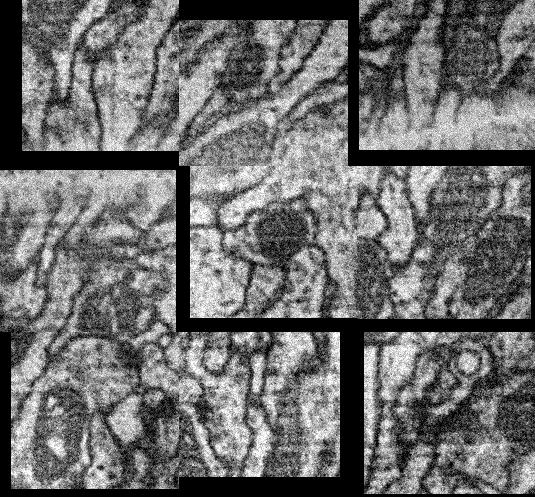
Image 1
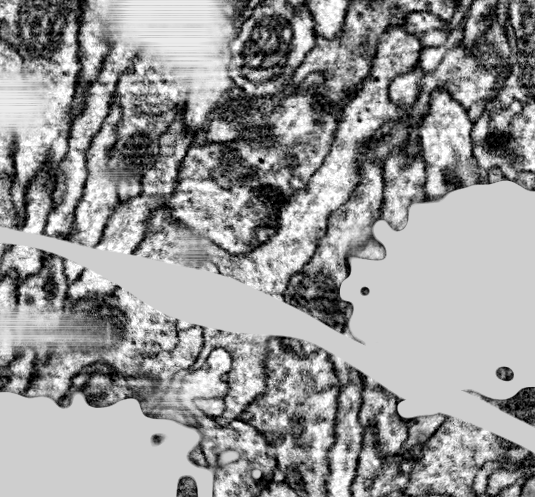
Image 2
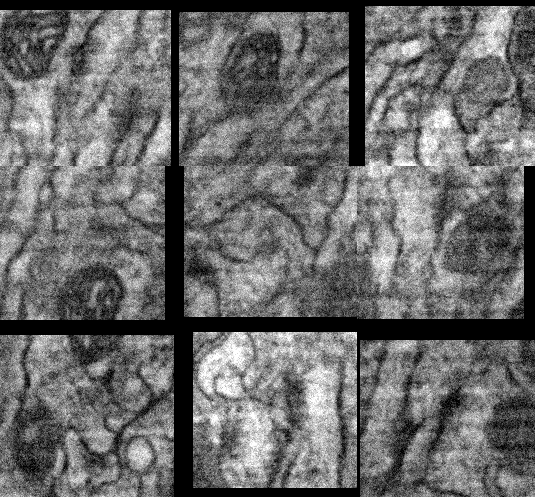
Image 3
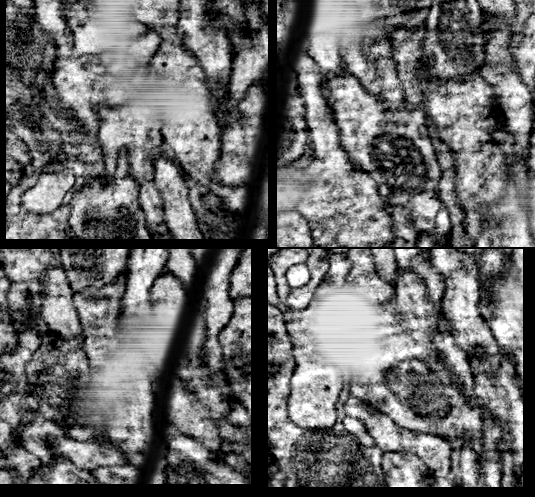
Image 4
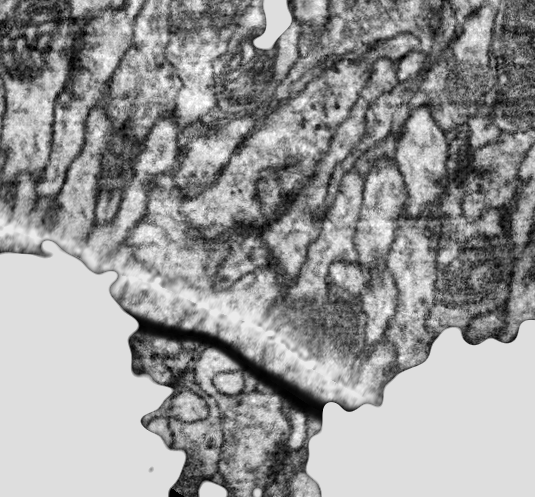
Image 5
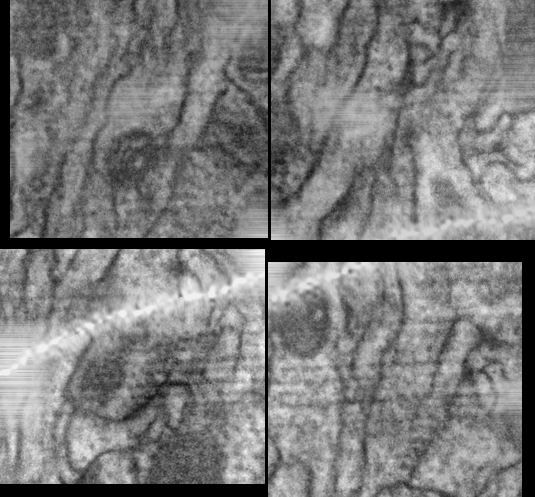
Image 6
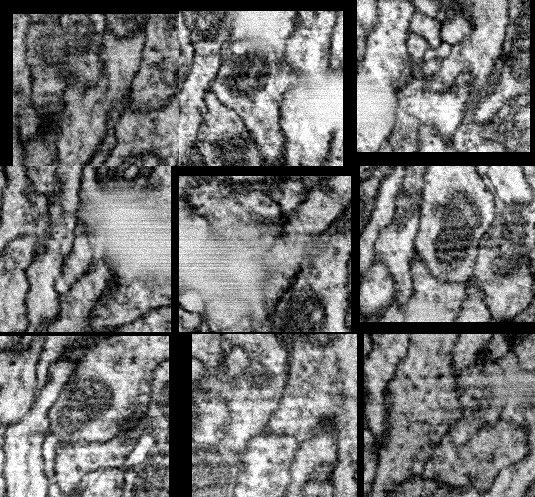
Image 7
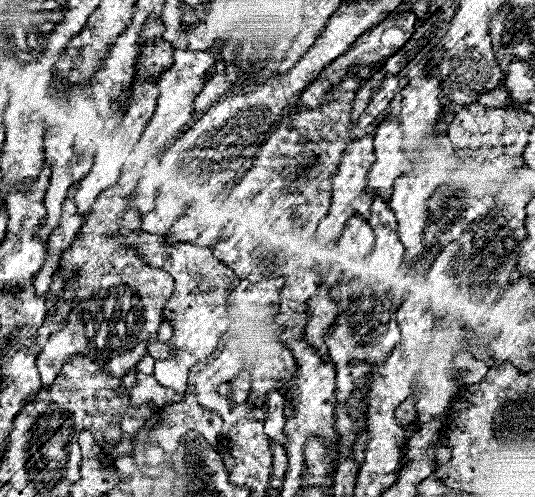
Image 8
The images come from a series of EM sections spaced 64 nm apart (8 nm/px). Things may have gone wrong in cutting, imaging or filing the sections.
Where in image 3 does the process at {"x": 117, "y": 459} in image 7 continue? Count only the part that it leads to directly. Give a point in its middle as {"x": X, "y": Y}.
{"x": 84, "y": 470}

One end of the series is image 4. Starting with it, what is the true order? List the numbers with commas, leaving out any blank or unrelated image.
4, 7, 6, 2, 5, 3, 8, 1

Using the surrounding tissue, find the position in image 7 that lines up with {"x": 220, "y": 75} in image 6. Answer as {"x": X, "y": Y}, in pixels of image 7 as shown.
{"x": 204, "y": 93}

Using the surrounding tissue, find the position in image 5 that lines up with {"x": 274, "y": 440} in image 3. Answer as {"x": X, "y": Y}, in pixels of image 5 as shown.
{"x": 276, "y": 431}

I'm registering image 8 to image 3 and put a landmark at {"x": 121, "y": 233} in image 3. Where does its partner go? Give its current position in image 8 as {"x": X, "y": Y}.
{"x": 143, "y": 250}

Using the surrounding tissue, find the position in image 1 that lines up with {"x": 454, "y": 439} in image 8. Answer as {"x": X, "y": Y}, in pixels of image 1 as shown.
{"x": 461, "y": 430}

